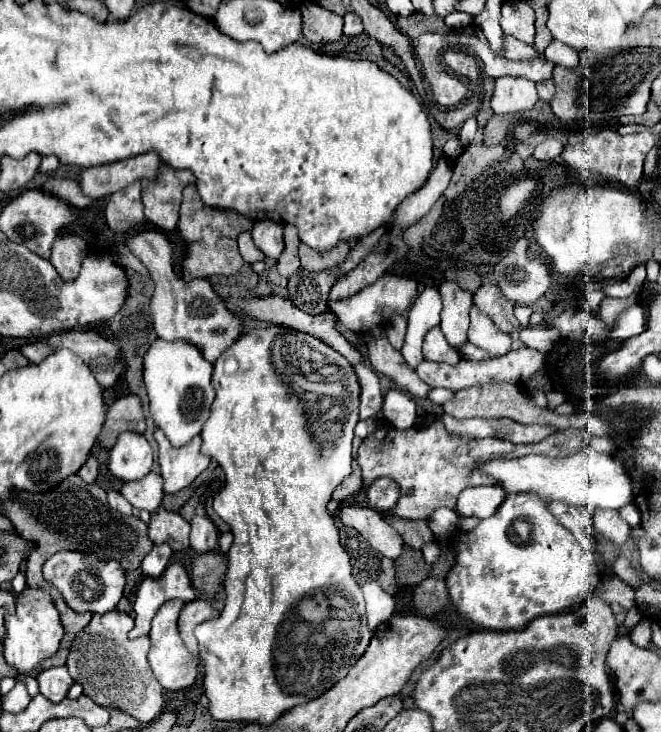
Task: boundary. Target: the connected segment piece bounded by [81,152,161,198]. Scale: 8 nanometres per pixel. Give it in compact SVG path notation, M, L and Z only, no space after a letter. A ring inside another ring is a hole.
M147 152L119 162L85 168L81 174L81 188L89 198L103 198L141 178L157 180L159 168L161 158L155 152Z

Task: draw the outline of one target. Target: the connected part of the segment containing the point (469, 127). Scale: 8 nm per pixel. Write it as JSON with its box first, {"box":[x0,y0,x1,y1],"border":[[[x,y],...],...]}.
{"box":[459,116,477,146],"border":[[[471,116],[471,118],[465,120],[465,124],[461,128],[461,134],[459,134],[461,136],[461,144],[469,146],[475,140],[475,134],[477,134],[477,120],[475,120],[475,116]]]}

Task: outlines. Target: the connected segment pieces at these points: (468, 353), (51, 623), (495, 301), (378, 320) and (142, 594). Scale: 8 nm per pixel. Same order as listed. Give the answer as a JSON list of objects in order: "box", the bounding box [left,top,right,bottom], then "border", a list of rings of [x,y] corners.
[{"box":[459,344,489,360],"border":[[[473,344],[461,346],[459,354],[461,354],[465,360],[489,360],[489,354],[485,354],[483,350],[477,350]]]},{"box":[5,588,63,680],"border":[[[25,588],[17,598],[15,598],[15,612],[13,614],[5,614],[5,658],[7,662],[17,668],[19,672],[19,680],[23,680],[25,676],[29,676],[29,672],[43,662],[45,658],[53,656],[59,648],[59,642],[63,638],[63,624],[61,624],[61,616],[59,610],[53,604],[53,598],[47,590],[31,590]]]},{"box":[473,284,519,334],"border":[[[483,284],[475,296],[473,302],[479,306],[479,310],[483,314],[489,314],[491,320],[499,326],[499,330],[503,330],[505,334],[517,332],[519,330],[519,322],[513,314],[515,304],[509,302],[507,298],[503,298],[501,290],[495,284]]]},{"box":[329,274,417,334],"border":[[[383,274],[375,286],[369,286],[365,290],[359,290],[357,294],[345,298],[345,300],[337,300],[337,302],[329,302],[331,312],[337,316],[337,320],[351,332],[363,334],[369,332],[369,328],[373,324],[387,324],[391,314],[407,314],[409,304],[413,302],[413,298],[417,296],[417,282],[413,278],[407,276],[397,276],[397,274]]]},{"box":[129,562,195,638],"border":[[[171,562],[165,568],[161,578],[145,576],[137,588],[137,598],[133,604],[135,610],[135,628],[129,632],[129,638],[139,638],[149,634],[151,620],[161,608],[163,602],[179,598],[183,602],[195,600],[195,590],[191,586],[187,570],[179,562]]]}]

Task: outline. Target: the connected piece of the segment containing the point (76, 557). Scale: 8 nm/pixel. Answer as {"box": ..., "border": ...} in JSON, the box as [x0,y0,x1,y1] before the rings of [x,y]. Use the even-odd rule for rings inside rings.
{"box":[43,550,125,614],"border":[[[61,550],[45,560],[43,578],[57,586],[69,608],[73,608],[75,612],[97,612],[97,614],[111,612],[115,610],[125,588],[125,572],[117,562],[113,560],[101,562],[93,554],[81,554],[69,550]]]}

